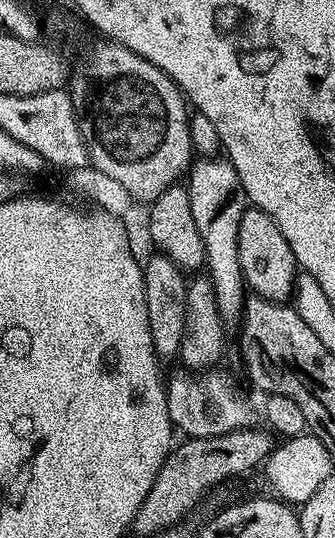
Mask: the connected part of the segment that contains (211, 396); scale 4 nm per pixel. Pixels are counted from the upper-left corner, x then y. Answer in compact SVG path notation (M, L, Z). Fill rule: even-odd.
M179 370L166 380L168 413L173 429L185 432L188 438L214 438L218 434L230 434L234 430L253 427L252 408L240 388L221 370L209 370L199 374Z

